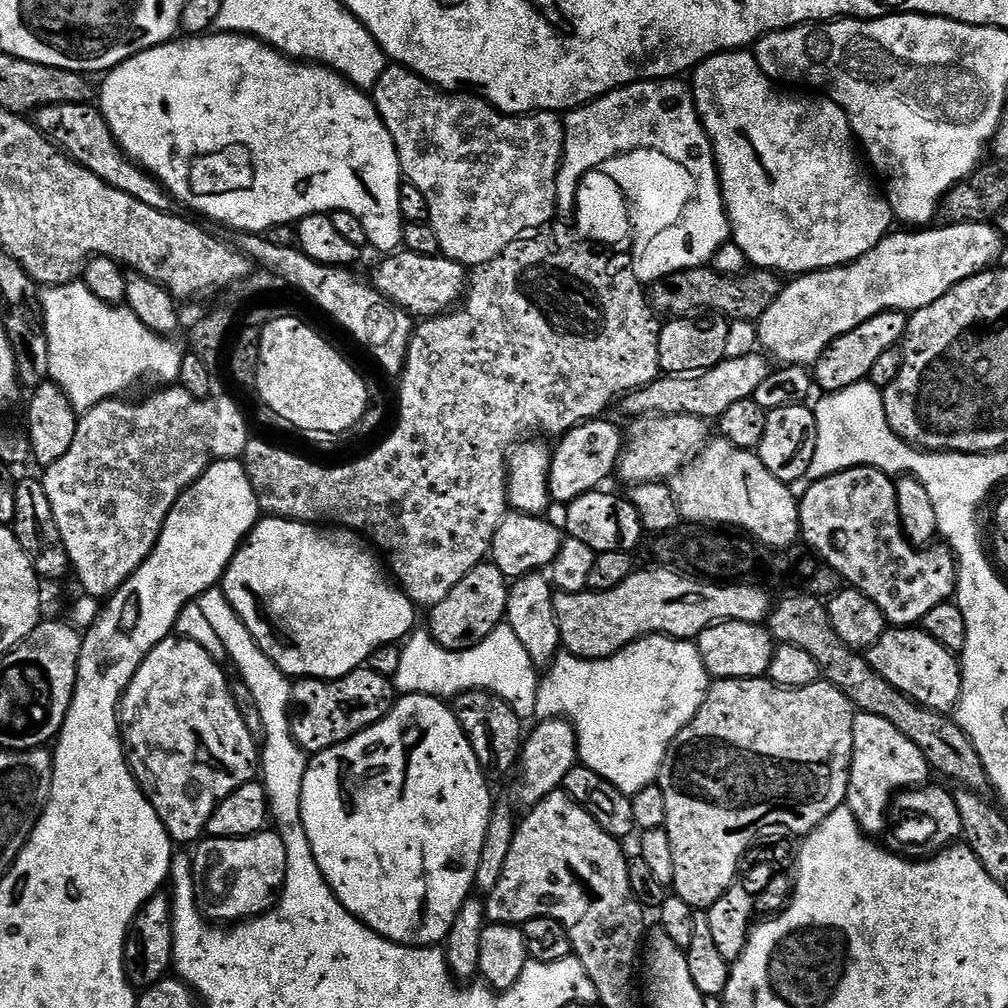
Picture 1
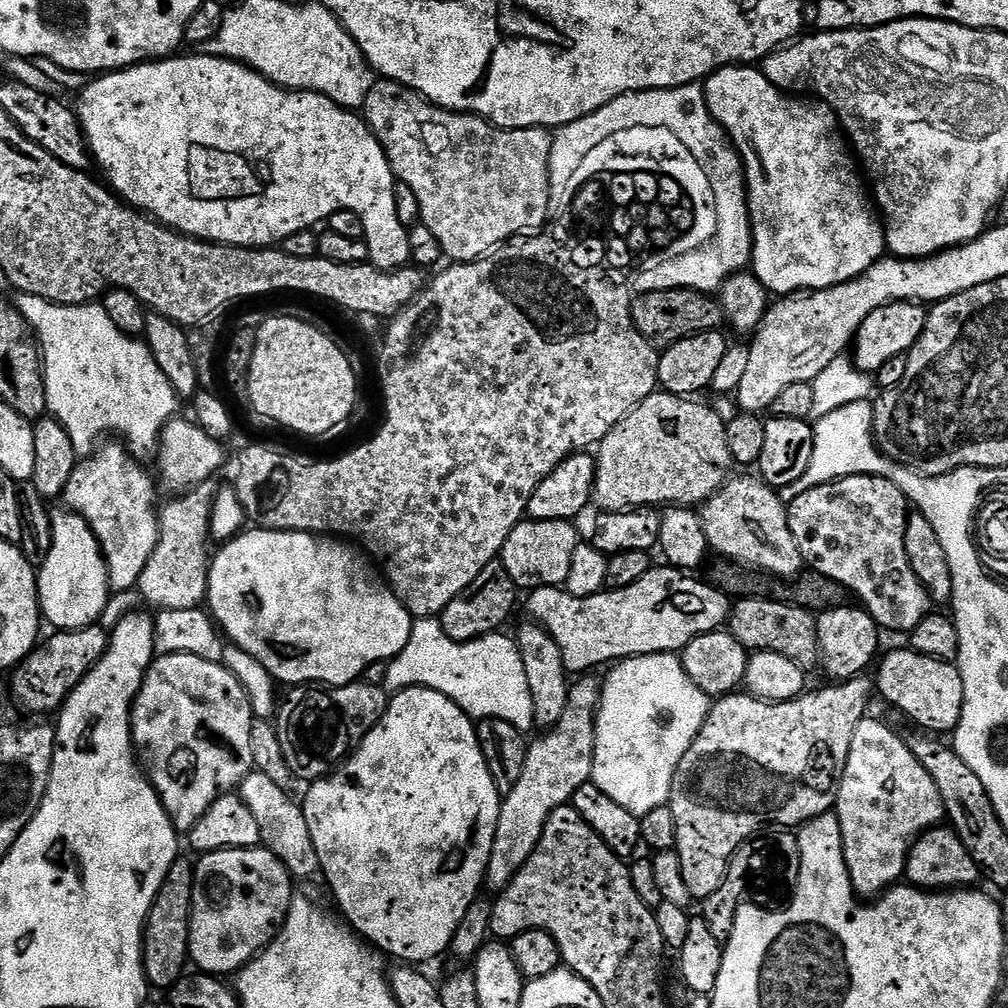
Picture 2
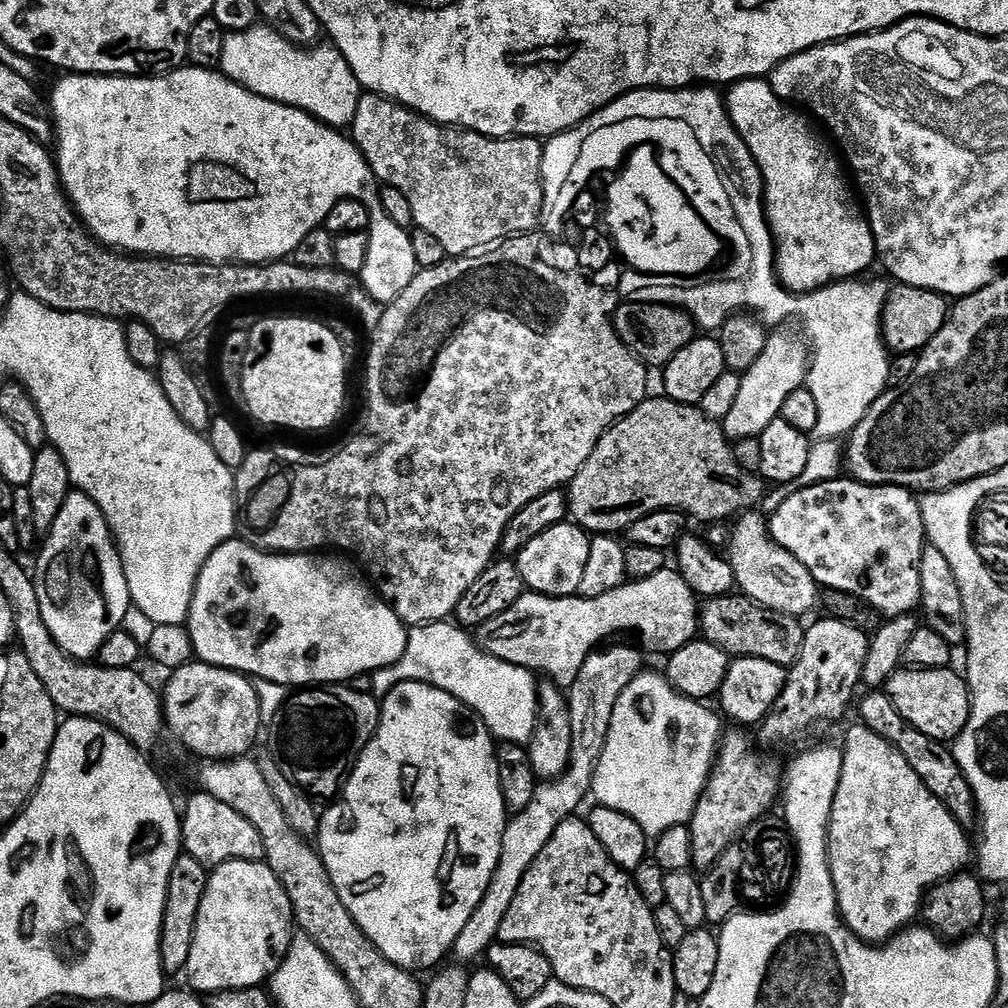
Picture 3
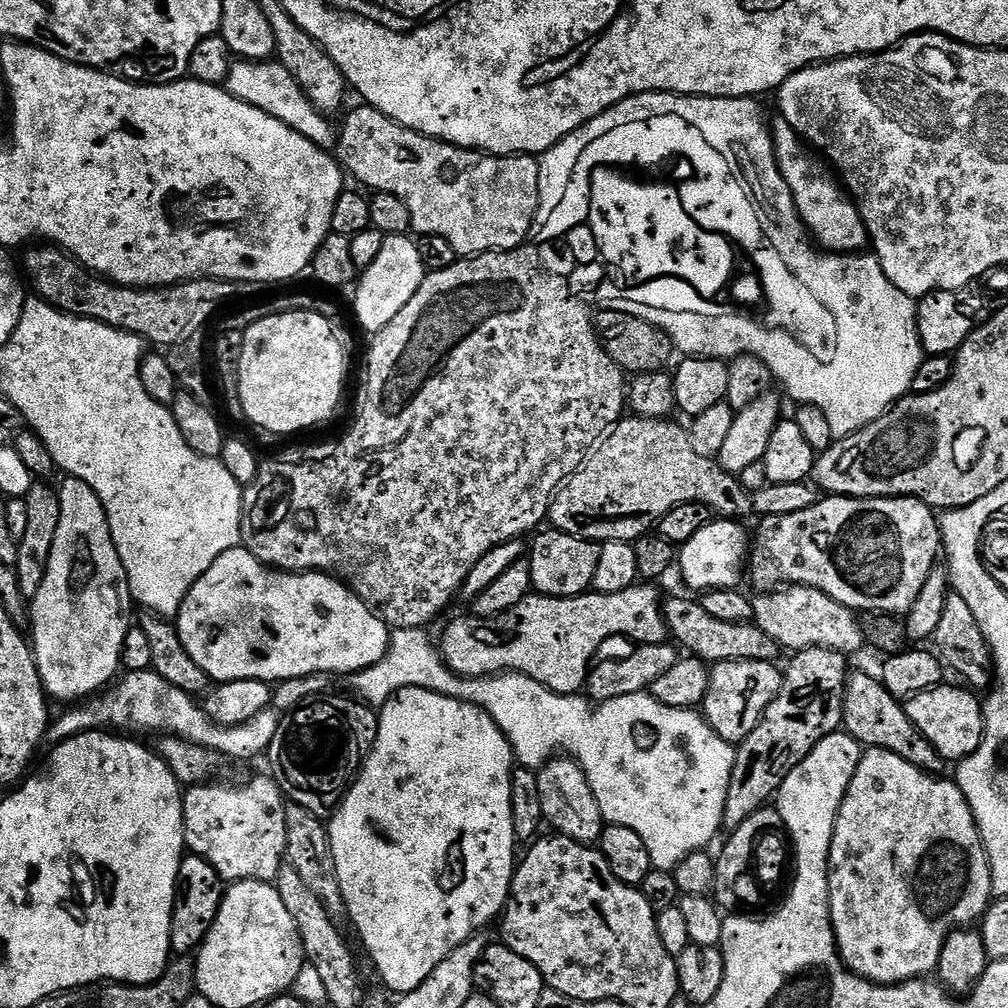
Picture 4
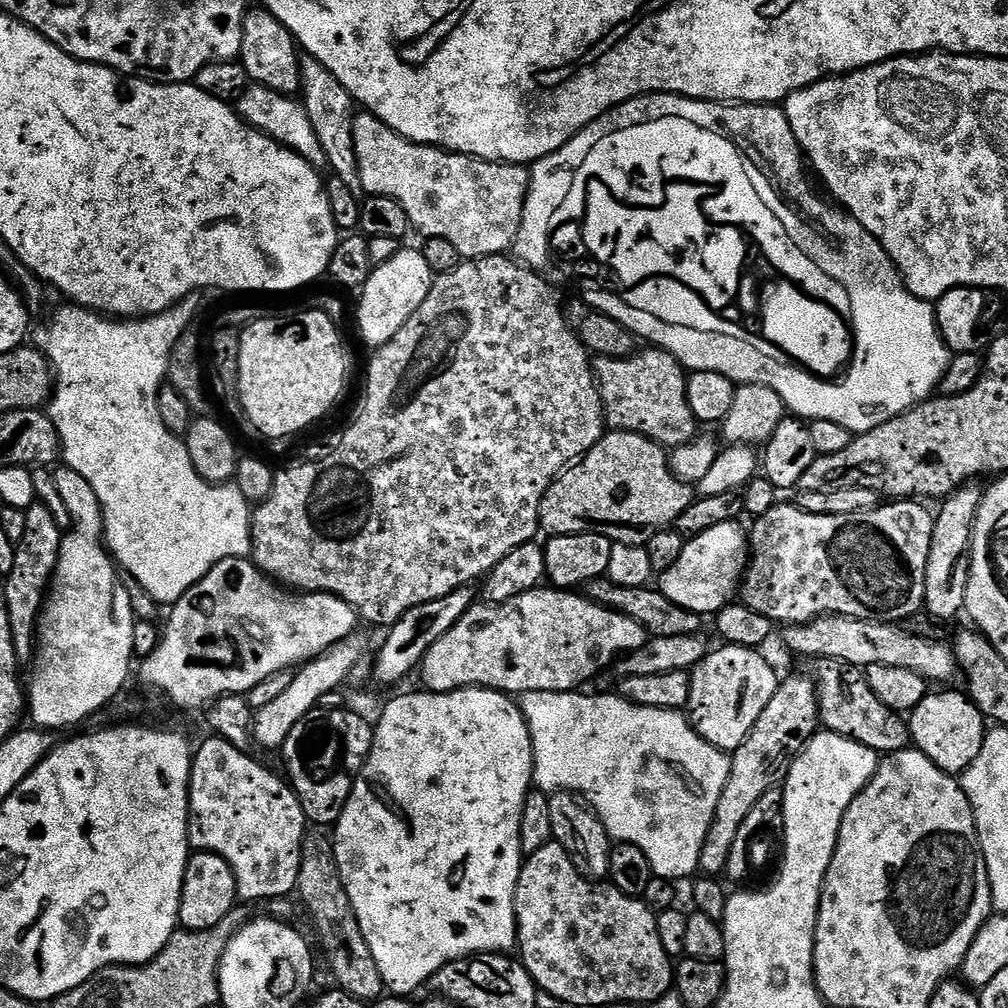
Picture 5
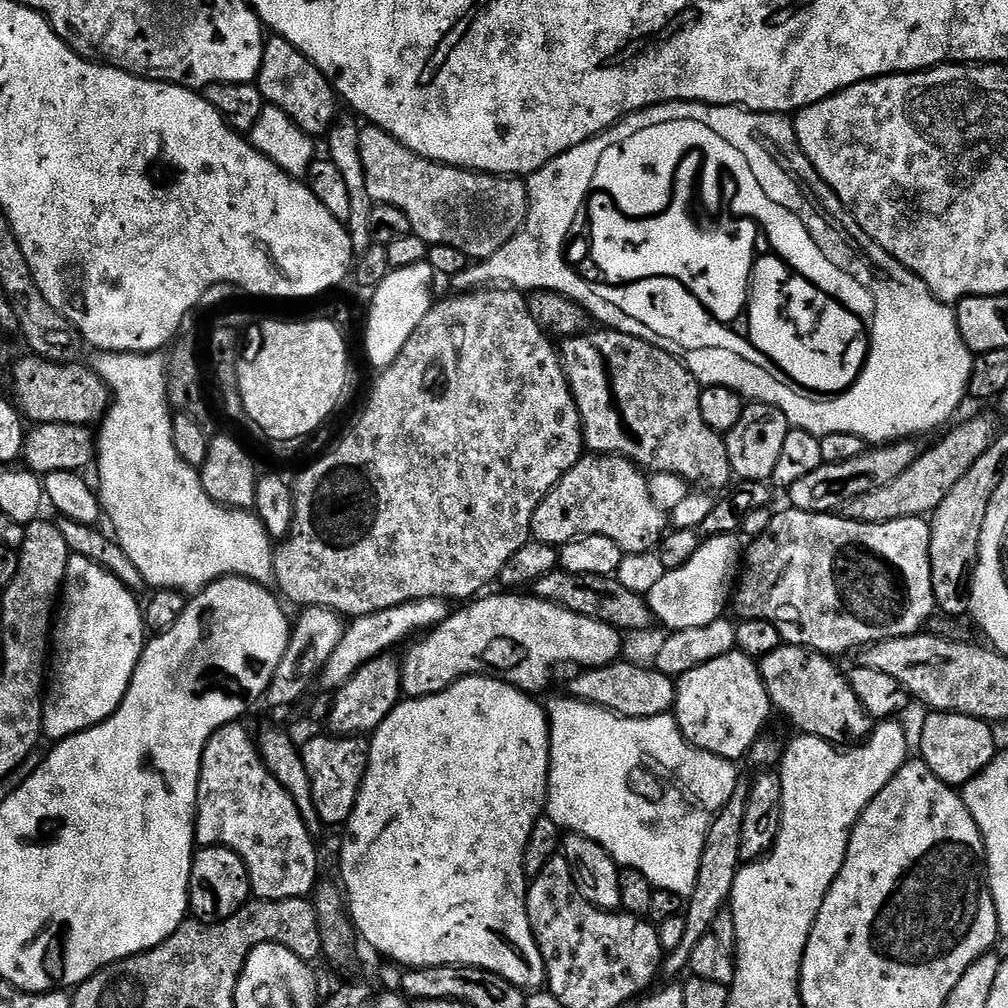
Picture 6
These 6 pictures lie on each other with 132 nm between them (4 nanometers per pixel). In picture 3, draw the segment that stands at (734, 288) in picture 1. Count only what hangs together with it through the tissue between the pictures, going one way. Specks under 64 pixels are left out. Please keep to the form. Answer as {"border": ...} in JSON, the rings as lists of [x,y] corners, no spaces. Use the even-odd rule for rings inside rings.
{"border":[[[620,302],[612,315],[612,325],[621,342],[631,350],[644,365],[652,370],[663,369],[692,340],[697,339],[698,327],[689,312],[668,304],[637,304]]]}

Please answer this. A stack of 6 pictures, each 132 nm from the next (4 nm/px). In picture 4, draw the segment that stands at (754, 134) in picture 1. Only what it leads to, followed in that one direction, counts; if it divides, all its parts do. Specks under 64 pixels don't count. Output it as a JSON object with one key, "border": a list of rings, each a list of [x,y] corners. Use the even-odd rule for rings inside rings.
{"border":[[[783,118],[773,119],[770,131],[776,146],[776,161],[780,167],[782,178],[786,186],[790,186],[790,194],[796,203],[796,209],[809,233],[814,237],[815,243],[828,254],[860,254],[869,247],[868,231],[856,208],[856,202],[848,195],[843,183],[838,179],[837,173],[805,141],[797,136],[796,131]]]}

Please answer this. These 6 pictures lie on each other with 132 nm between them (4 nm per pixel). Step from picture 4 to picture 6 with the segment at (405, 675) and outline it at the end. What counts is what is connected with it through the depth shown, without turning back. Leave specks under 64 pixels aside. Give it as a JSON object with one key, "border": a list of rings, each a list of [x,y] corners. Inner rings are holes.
{"border":[[[556,700],[546,708],[548,714],[548,729],[550,730],[550,770],[548,771],[548,802],[546,814],[565,833],[574,836],[585,836],[590,842],[598,842],[614,858],[614,862],[621,868],[633,868],[638,874],[646,874],[653,889],[661,888],[678,894],[681,898],[692,895],[694,886],[698,882],[698,866],[702,858],[702,850],[706,846],[706,834],[712,825],[712,818],[730,802],[738,783],[736,777],[737,765],[726,758],[718,758],[701,748],[695,748],[682,734],[675,715],[655,716],[654,718],[626,718],[615,712],[608,712],[596,704],[588,704],[585,700]]]}

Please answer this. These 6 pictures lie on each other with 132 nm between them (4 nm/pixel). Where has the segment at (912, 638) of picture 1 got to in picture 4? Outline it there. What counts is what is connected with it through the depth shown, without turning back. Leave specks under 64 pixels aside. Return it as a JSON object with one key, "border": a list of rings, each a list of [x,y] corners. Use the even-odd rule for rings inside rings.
{"border":[[[941,682],[935,688],[927,688],[925,692],[918,692],[909,696],[904,709],[914,722],[917,730],[927,738],[930,746],[938,750],[938,754],[946,762],[959,762],[966,759],[982,742],[984,733],[984,709],[982,700],[975,691],[967,687],[955,688],[949,682]]]}

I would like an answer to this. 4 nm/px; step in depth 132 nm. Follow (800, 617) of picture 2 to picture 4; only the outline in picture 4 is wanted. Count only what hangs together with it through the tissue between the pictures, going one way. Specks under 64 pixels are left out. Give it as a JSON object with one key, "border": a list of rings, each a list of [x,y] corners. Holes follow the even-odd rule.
{"border":[[[672,596],[669,600],[667,597],[662,604],[664,622],[668,627],[669,637],[681,649],[684,647],[685,653],[712,666],[735,660],[767,660],[772,662],[777,659],[776,655],[781,655],[780,645],[776,644],[774,638],[770,638],[770,634],[766,634],[766,630],[759,628],[755,622],[747,624],[722,622],[722,618],[714,618],[712,615],[706,614],[699,599],[692,599],[687,600],[684,596]]]}

